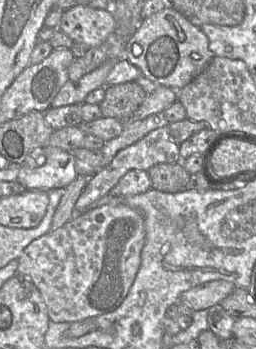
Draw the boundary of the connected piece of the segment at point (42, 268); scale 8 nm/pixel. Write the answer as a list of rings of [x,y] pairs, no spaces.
[[[106,204],[100,207],[85,210],[72,218],[66,224],[49,231],[42,237],[33,240],[17,259],[18,274],[29,279],[40,291],[41,296],[46,304],[50,321],[52,322],[76,322],[87,318],[95,318],[99,315],[116,310],[126,298],[141,265],[141,252],[146,241],[145,220],[142,213],[125,204]]]

